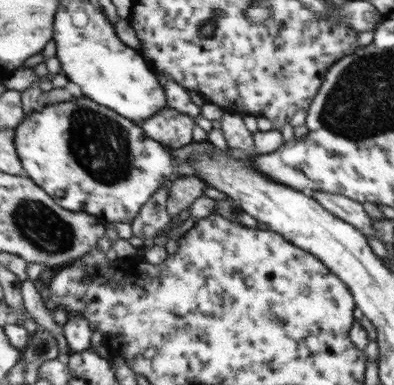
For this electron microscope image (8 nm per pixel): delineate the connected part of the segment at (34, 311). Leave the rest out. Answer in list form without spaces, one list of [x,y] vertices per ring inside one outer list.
[[[31,280],[24,281],[22,285],[22,295],[24,295],[24,303],[26,303],[26,310],[39,327],[49,330],[60,343],[60,357],[64,363],[70,364],[70,358],[72,348],[69,346],[69,342],[65,336],[64,328],[59,326],[53,319],[51,311],[46,307],[40,293],[37,291],[34,283]]]

